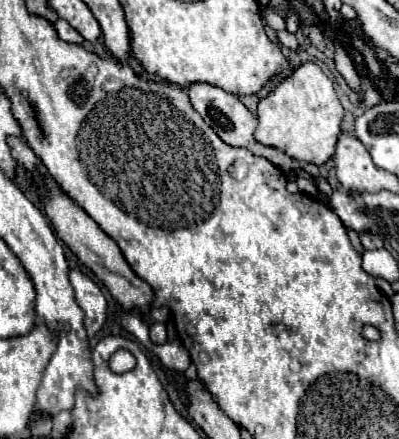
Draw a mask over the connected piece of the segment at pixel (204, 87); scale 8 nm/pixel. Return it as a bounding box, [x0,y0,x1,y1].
[187,83,319,177]

